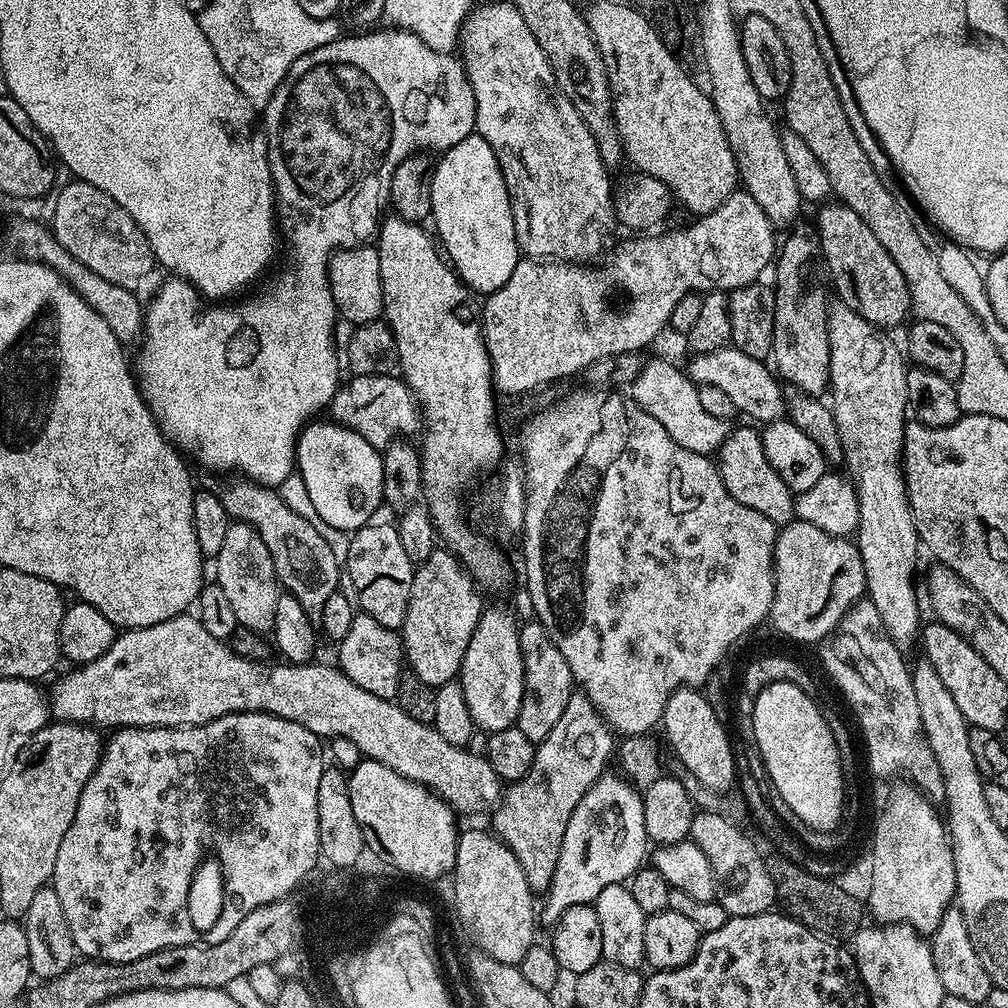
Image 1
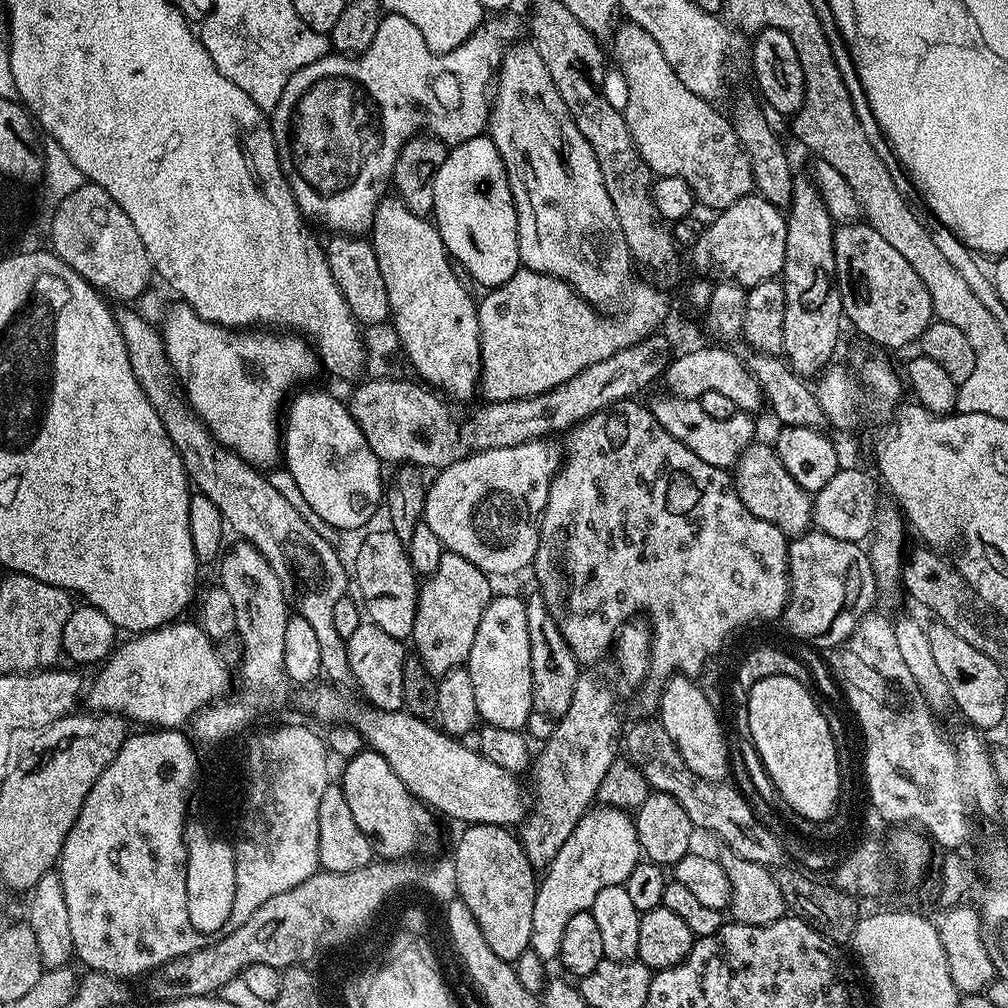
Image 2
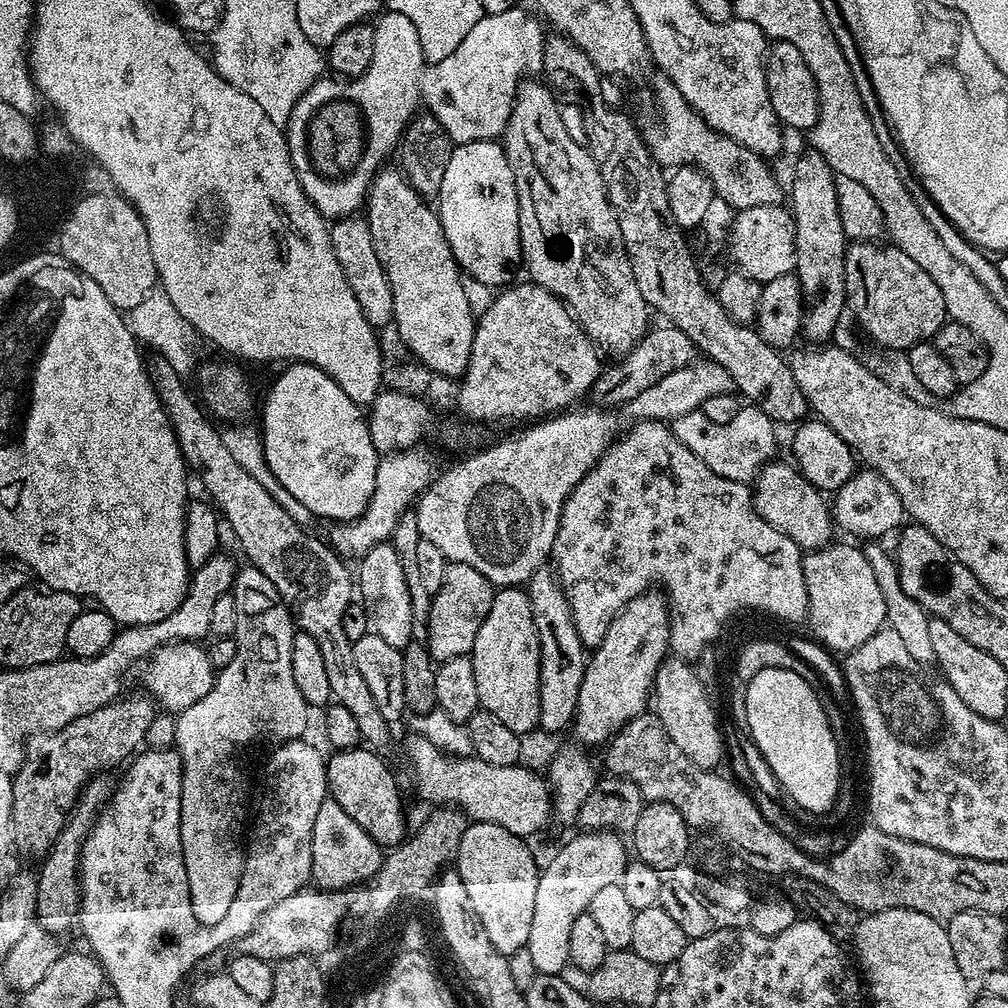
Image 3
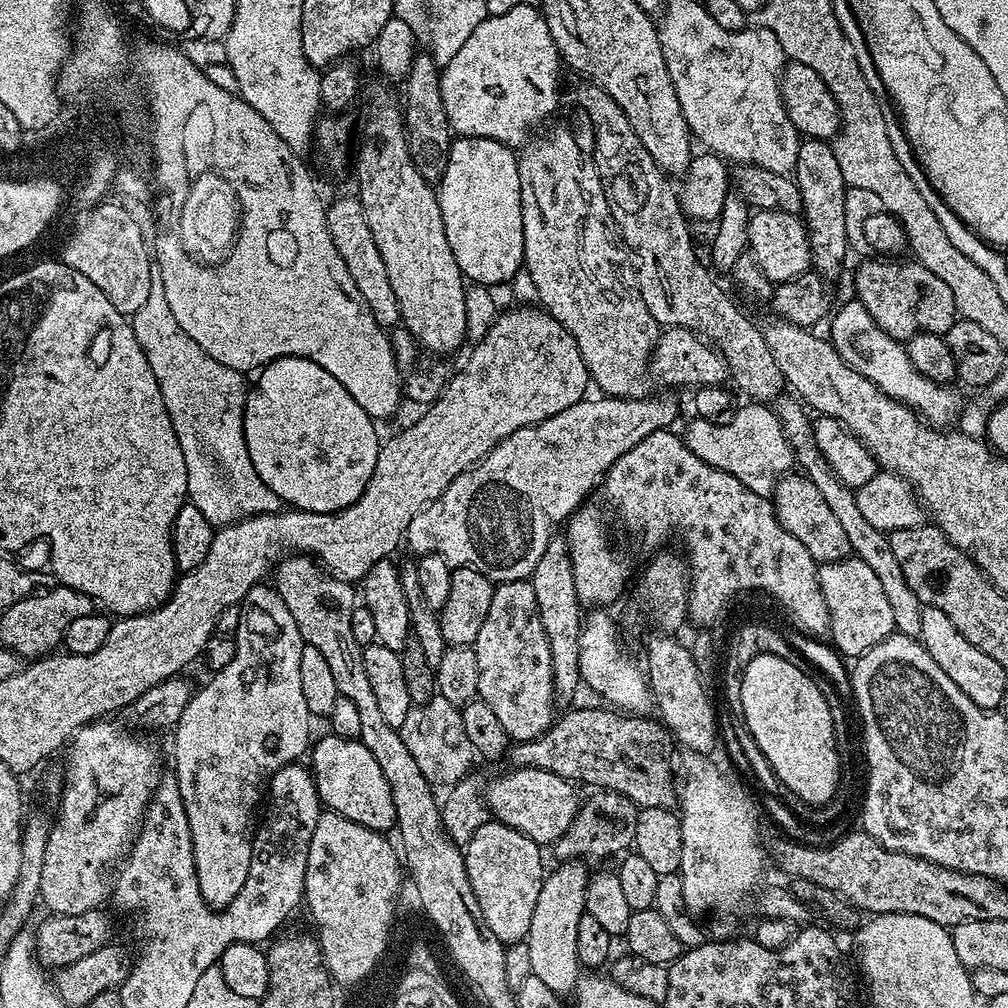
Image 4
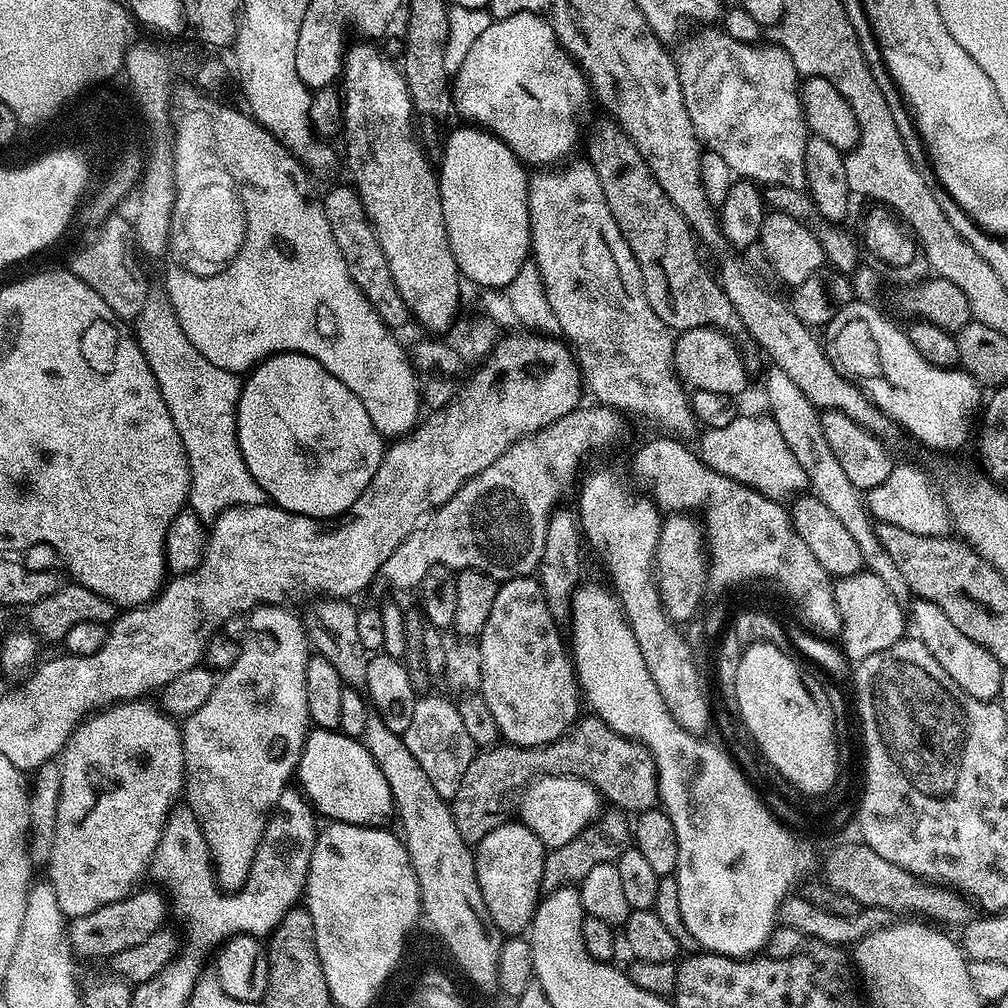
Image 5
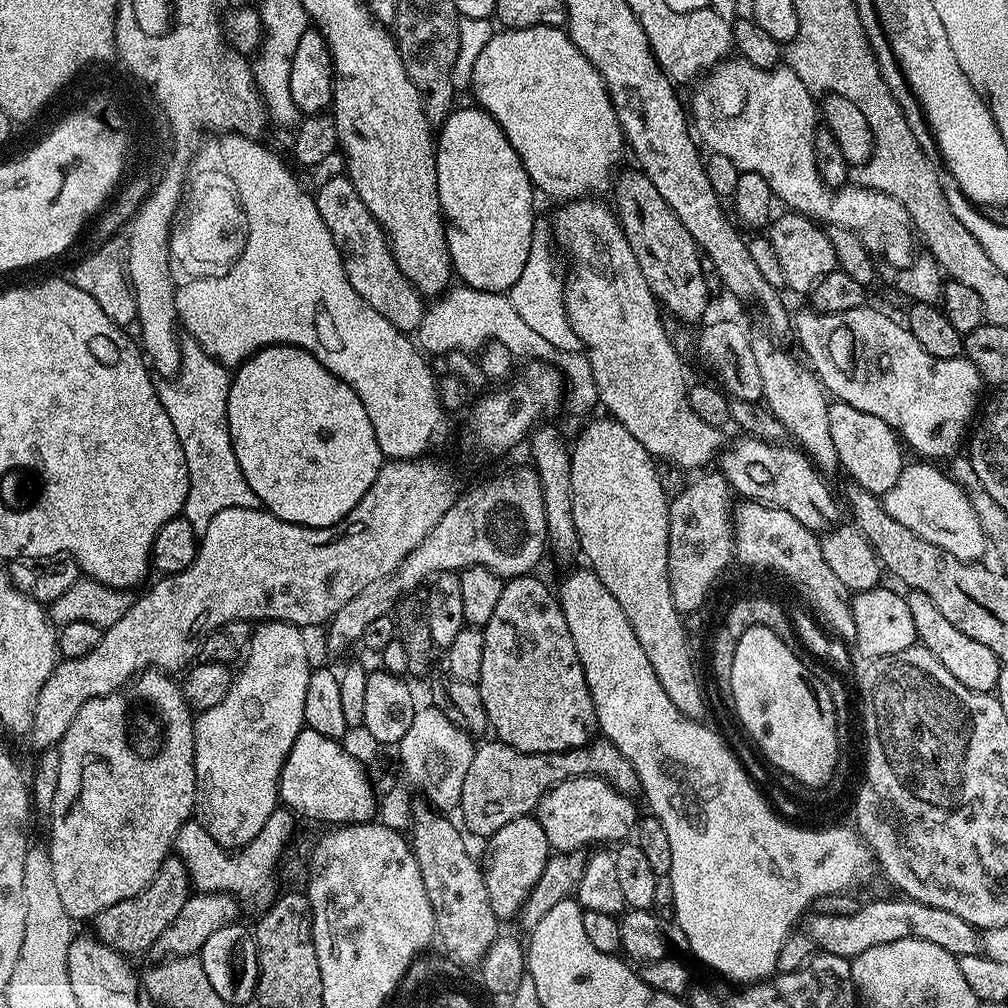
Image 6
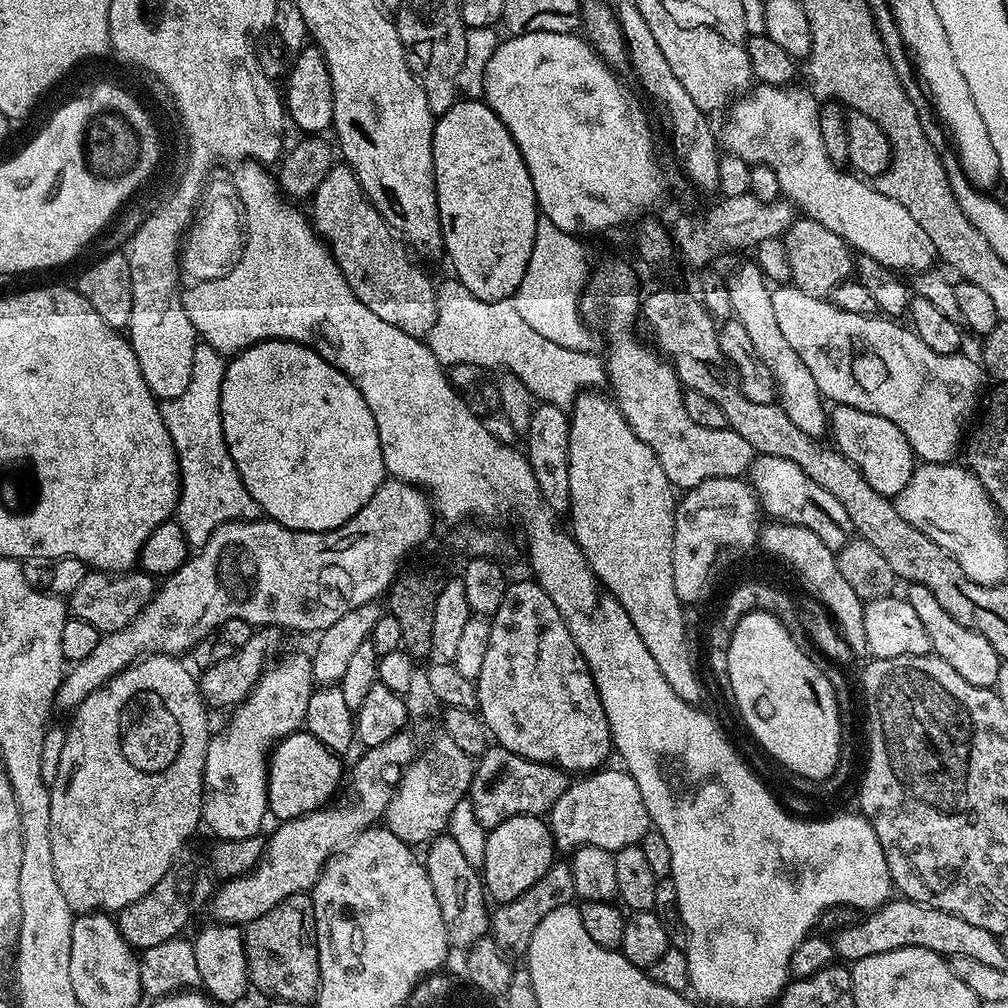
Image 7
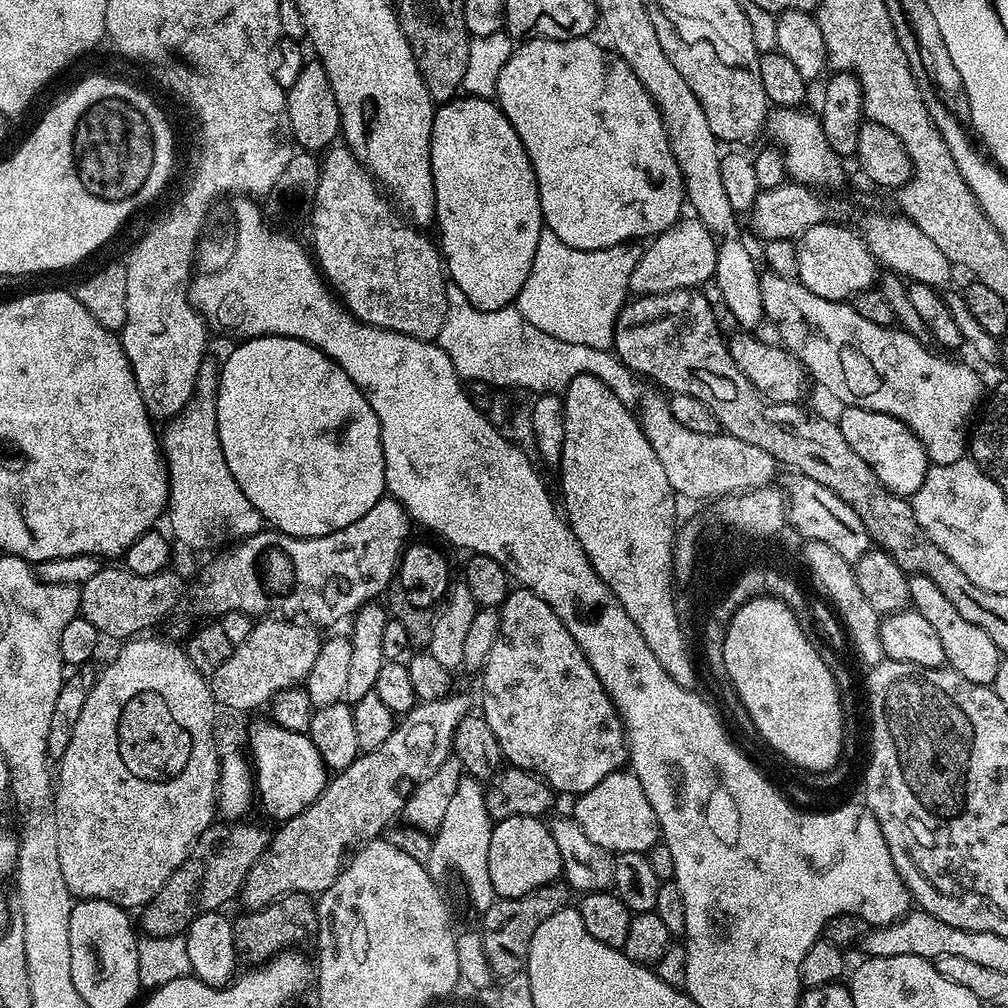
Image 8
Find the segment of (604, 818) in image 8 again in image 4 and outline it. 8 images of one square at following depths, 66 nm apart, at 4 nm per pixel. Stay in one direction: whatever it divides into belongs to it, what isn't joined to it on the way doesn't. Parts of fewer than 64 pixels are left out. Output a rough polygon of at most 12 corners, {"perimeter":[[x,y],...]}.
{"perimeter":[[511,769],[483,789],[501,824],[551,846],[574,822],[569,781]]}

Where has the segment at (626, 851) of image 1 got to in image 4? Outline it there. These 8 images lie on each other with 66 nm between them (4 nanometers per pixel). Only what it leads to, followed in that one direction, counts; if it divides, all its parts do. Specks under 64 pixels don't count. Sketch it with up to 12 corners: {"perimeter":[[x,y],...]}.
{"perimeter":[[583,863],[547,873],[530,918],[533,976],[565,994],[580,980]]}

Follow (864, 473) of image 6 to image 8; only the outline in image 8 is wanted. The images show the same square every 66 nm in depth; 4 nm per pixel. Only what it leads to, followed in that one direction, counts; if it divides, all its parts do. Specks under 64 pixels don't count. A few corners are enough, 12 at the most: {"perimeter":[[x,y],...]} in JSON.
{"perimeter":[[839,410],[842,438],[883,488],[911,498],[930,467],[890,414]]}

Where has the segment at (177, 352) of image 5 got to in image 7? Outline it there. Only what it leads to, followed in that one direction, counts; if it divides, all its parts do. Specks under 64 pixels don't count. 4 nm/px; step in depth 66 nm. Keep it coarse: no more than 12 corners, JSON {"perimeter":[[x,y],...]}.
{"perimeter":[[197,343],[161,405],[180,466],[174,519],[194,548],[260,507],[222,432],[223,353]]}

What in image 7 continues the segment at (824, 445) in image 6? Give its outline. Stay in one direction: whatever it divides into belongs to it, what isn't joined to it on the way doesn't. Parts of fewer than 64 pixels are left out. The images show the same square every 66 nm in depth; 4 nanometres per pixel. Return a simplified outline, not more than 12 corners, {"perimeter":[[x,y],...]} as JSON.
{"perimeter":[[756,262],[727,277],[732,315],[776,383],[780,409],[823,437],[826,401],[786,342]]}

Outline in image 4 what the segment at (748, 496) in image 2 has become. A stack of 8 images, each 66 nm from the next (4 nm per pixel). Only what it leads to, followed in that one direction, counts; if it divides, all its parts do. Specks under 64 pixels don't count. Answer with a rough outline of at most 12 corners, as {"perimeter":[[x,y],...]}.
{"perimeter":[[785,475],[780,525],[820,564],[849,559],[842,522],[807,476]]}

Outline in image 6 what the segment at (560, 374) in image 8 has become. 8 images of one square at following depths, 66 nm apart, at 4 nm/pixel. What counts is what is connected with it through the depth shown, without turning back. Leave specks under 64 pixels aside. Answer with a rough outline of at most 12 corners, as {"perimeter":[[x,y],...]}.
{"perimeter":[[449,287],[416,331],[432,356],[494,340],[517,359],[556,364],[564,406],[597,405],[585,353],[535,333],[507,293]]}

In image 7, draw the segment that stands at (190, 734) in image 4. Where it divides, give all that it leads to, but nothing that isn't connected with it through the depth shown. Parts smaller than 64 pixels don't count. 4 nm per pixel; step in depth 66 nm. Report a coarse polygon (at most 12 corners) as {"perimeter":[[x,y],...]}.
{"perimeter":[[312,662],[264,669],[211,737],[203,827],[261,835],[273,748],[304,728]]}

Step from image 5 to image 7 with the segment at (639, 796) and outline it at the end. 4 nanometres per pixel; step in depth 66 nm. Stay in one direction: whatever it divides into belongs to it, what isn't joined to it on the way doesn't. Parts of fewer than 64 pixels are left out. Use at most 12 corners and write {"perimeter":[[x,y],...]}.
{"perimeter":[[487,747],[467,799],[486,830],[543,817],[563,768]]}

